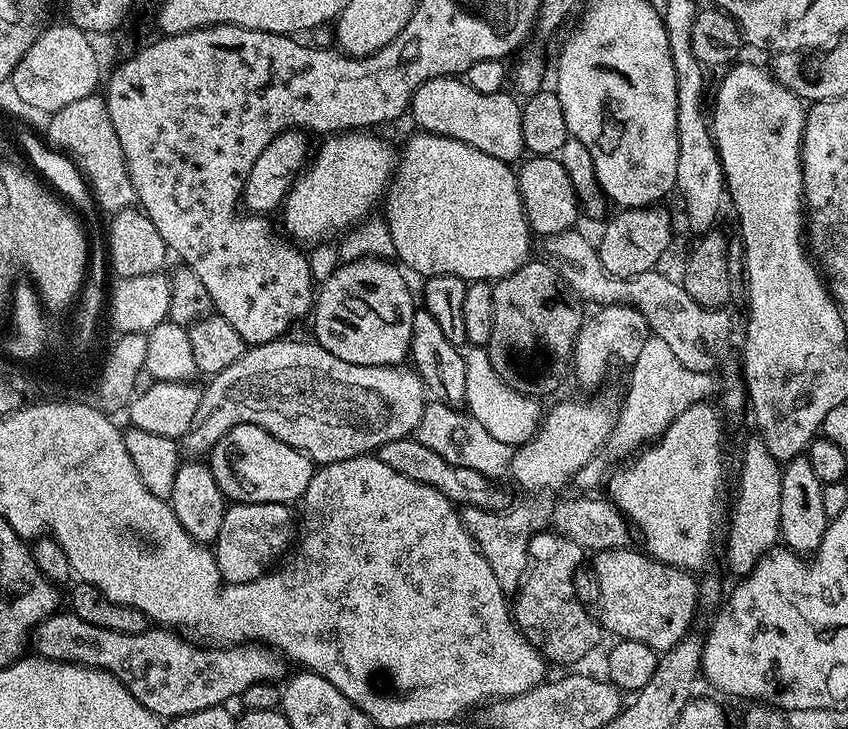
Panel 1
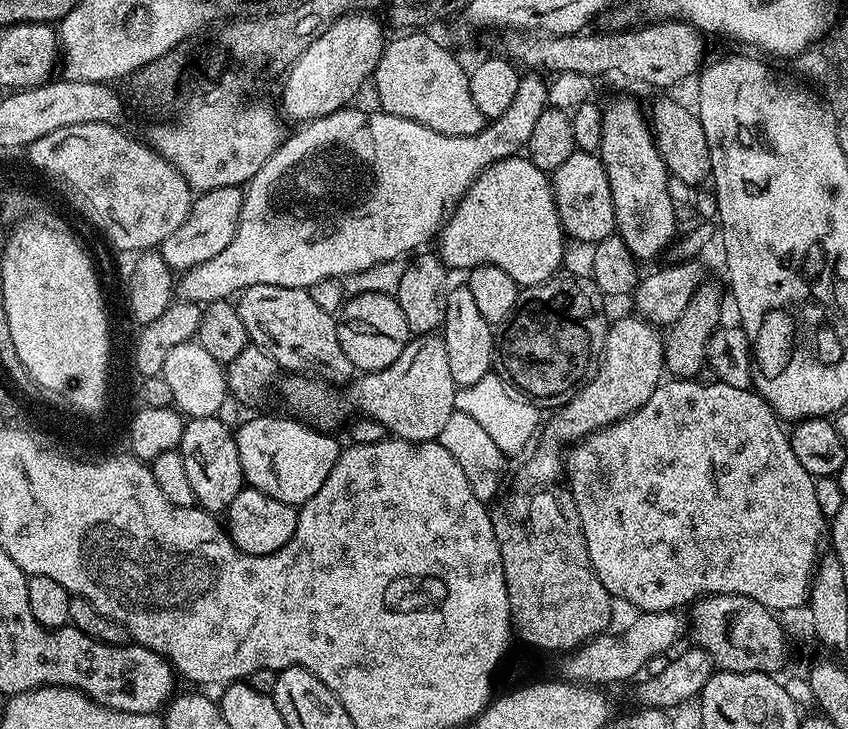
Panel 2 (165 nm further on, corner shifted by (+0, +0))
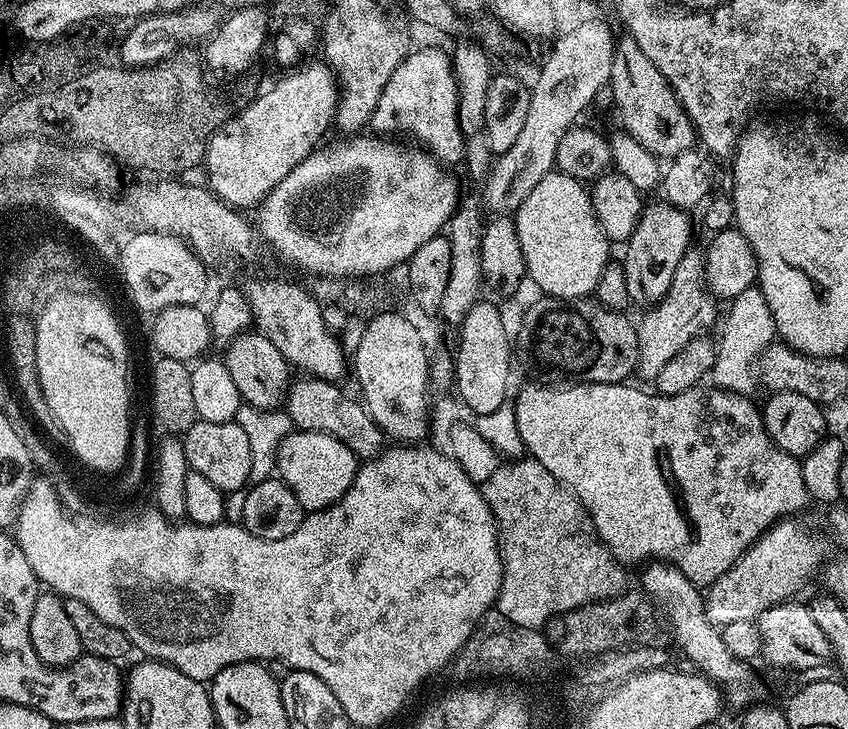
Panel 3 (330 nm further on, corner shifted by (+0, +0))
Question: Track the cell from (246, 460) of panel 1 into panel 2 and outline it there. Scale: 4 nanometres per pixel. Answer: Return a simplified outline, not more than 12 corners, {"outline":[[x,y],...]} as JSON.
{"outline":[[284,416],[234,432],[247,487],[302,506],[342,444]]}

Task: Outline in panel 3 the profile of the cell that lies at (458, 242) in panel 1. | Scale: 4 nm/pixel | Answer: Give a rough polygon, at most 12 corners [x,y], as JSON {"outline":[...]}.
{"outline":[[550,171],[514,213],[529,281],[588,298],[610,262],[589,189]]}

